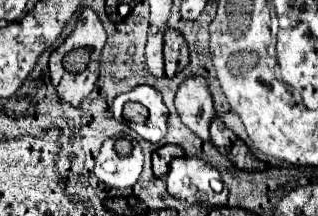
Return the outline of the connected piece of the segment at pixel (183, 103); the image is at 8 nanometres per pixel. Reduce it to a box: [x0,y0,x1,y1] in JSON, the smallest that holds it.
[175,77,215,141]

